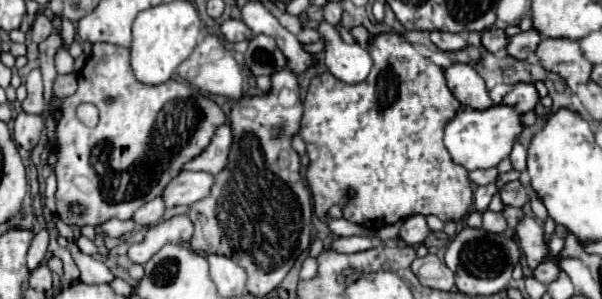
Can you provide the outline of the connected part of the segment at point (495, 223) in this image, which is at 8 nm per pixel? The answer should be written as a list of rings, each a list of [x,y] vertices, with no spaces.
[[[484,212],[484,222],[482,222],[482,228],[486,228],[486,232],[494,232],[494,234],[500,234],[506,230],[506,218],[504,214],[500,212]]]

